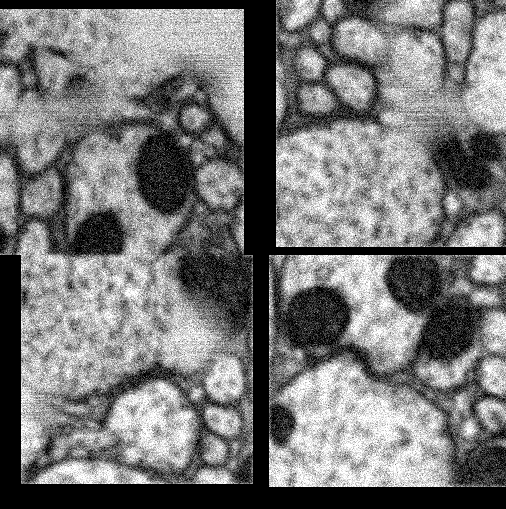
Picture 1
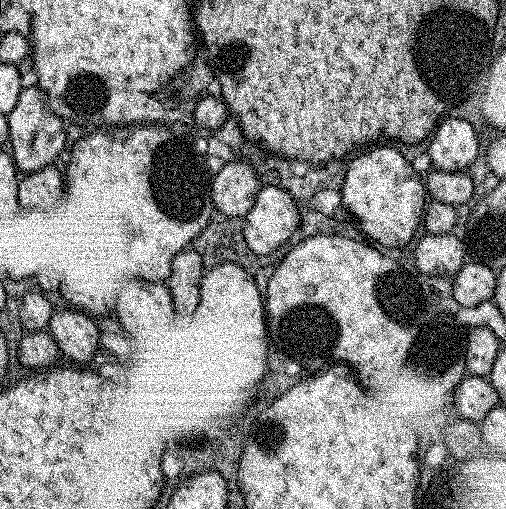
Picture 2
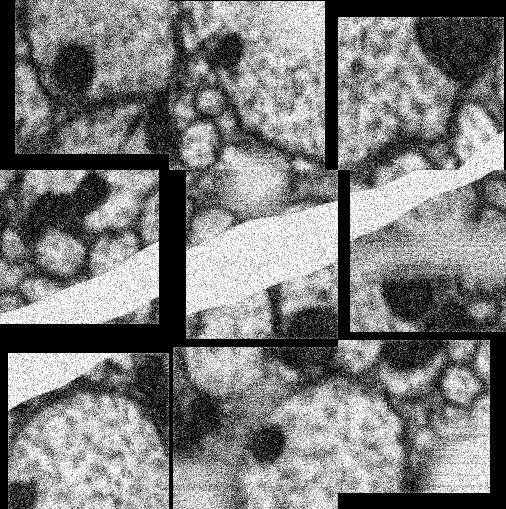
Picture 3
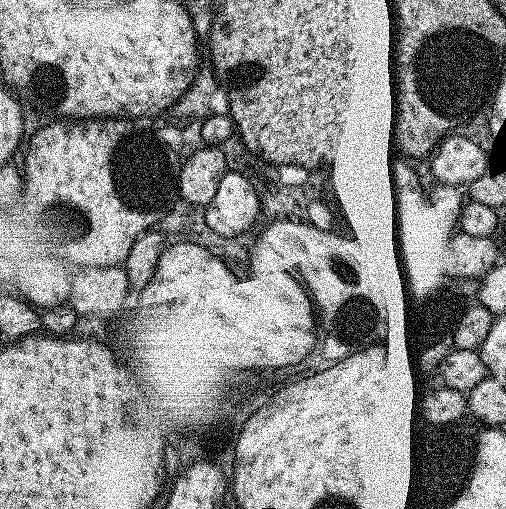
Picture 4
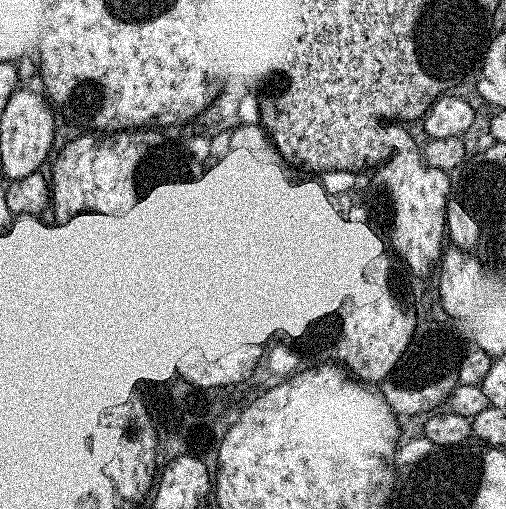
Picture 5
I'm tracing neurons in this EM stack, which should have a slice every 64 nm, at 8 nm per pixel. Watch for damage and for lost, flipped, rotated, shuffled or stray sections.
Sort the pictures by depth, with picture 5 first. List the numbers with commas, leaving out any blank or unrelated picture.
5, 4, 3, 2, 1

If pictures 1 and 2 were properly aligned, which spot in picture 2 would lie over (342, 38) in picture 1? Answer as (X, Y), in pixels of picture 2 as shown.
(69, 286)

